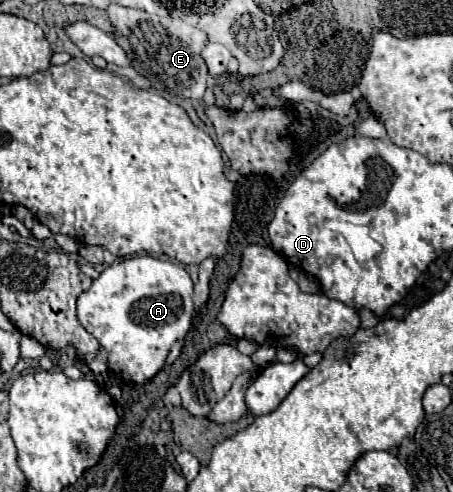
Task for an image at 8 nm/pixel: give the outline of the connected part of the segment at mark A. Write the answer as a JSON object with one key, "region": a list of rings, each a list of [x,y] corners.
{"region":[[[133,256],[107,266],[77,300],[83,328],[109,352],[109,368],[127,382],[143,384],[165,364],[173,342],[185,338],[193,318],[193,282],[181,264]]]}

